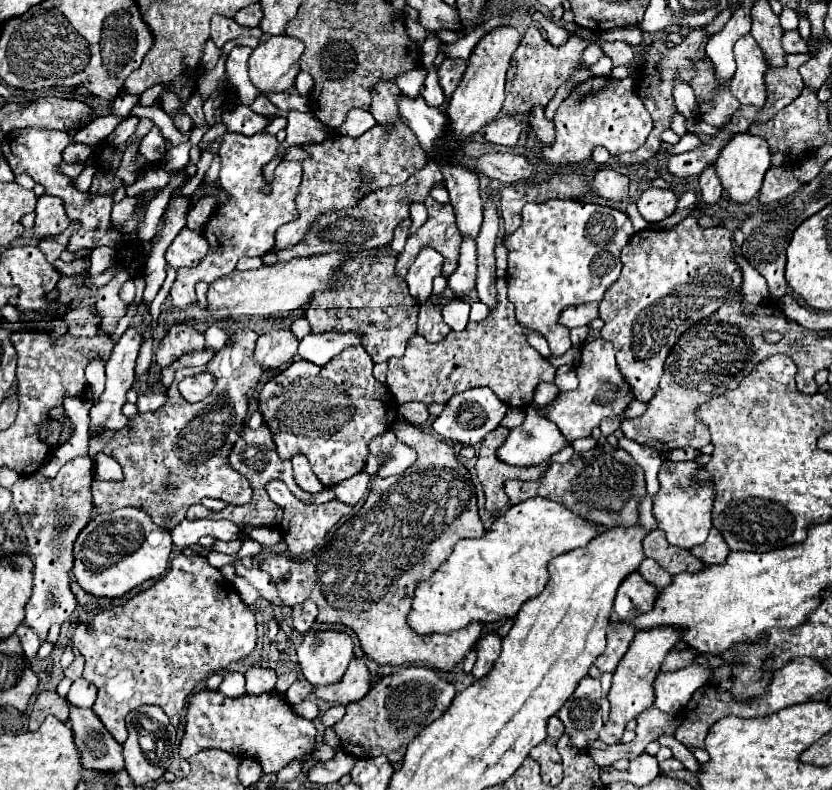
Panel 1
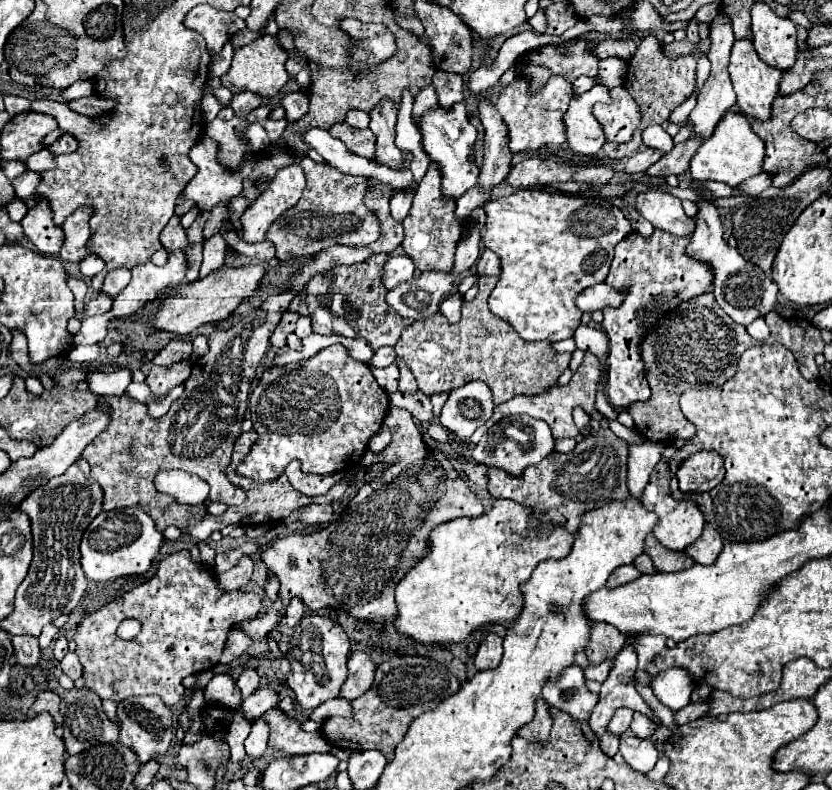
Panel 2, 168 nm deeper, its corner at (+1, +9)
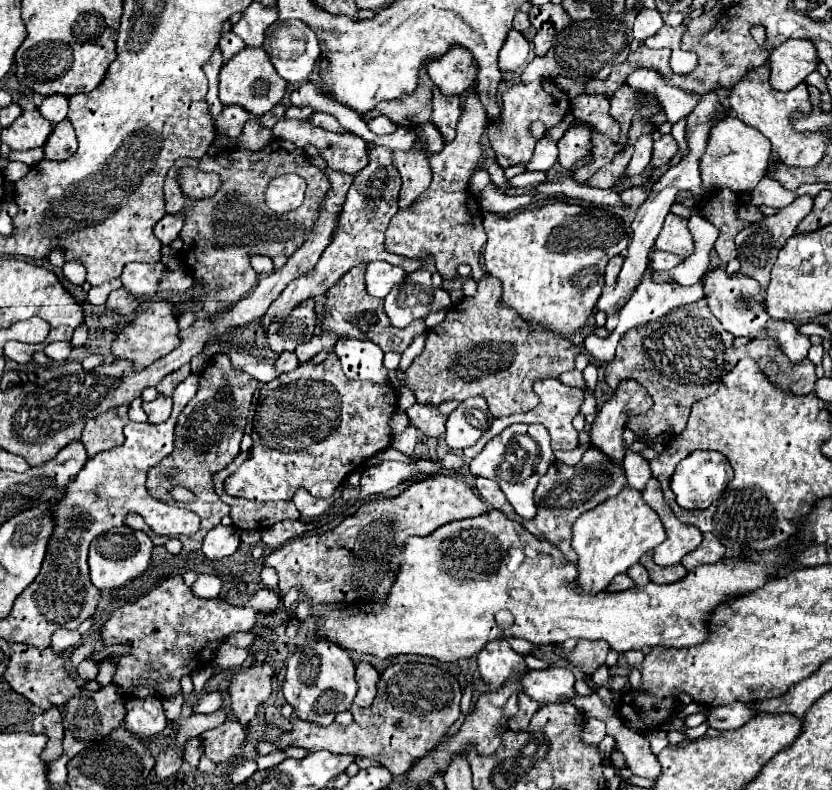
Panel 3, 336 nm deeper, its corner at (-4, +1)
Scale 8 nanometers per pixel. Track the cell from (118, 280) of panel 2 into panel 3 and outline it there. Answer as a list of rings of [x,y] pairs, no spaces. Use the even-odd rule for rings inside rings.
[[[112,279],[112,281],[104,283],[104,285],[92,287],[92,289],[88,291],[88,299],[90,299],[92,305],[104,305],[106,299],[108,299],[108,295],[110,295],[114,289],[120,289],[120,287],[122,287],[122,279]]]

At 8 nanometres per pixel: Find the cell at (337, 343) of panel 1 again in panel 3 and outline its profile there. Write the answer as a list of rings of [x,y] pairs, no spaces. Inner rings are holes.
[[[284,351],[280,357],[278,357],[278,361],[276,361],[276,367],[278,367],[278,371],[292,371],[292,369],[296,369],[300,363],[298,363],[298,357],[296,357],[296,353],[294,351]]]

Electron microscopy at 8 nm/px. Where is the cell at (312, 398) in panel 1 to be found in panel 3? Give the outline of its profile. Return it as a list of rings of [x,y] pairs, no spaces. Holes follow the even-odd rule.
[[[330,355],[320,365],[300,363],[296,371],[282,373],[280,379],[264,383],[260,387],[260,397],[256,403],[254,425],[252,425],[252,451],[250,457],[232,473],[224,489],[228,495],[246,497],[254,501],[282,501],[292,499],[298,487],[308,489],[314,497],[328,497],[334,489],[350,475],[364,467],[364,463],[386,449],[392,441],[392,431],[388,427],[392,411],[398,405],[398,391],[394,387],[380,387],[376,383],[364,383],[348,379],[342,373],[340,359]]]

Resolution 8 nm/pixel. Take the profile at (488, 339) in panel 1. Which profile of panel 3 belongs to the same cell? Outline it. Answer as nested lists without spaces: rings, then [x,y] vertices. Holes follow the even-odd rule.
[[[484,275],[478,281],[478,293],[452,305],[446,319],[426,333],[422,353],[406,373],[400,373],[400,383],[412,387],[418,403],[430,405],[482,395],[494,417],[506,417],[534,409],[540,403],[532,389],[534,381],[572,371],[578,351],[570,339],[530,331],[514,311],[500,307],[500,281]]]

